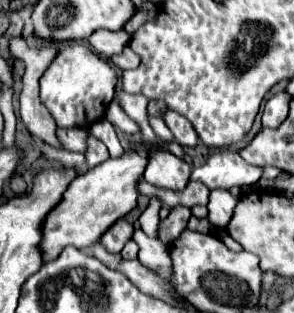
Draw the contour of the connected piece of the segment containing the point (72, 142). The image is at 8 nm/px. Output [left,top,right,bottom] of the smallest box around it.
[56,127,86,153]

